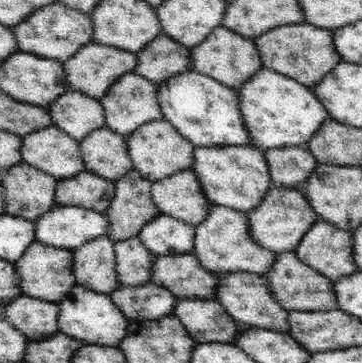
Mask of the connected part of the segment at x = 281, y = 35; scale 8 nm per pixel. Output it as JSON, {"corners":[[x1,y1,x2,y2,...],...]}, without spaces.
{"corners":[[305,23,280,25,252,40,265,68,274,70,309,88,323,81,327,73,343,62,343,58,335,50,335,44,332,43,334,30,317,25]]}

